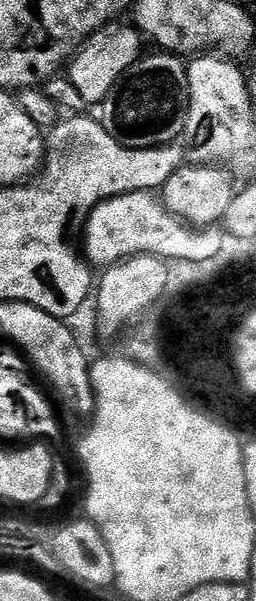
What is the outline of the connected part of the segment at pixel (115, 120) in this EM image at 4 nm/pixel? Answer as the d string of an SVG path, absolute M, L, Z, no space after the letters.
M155 52L135 61L98 106L100 125L118 143L131 149L158 149L184 137L190 107L188 66L181 54Z

